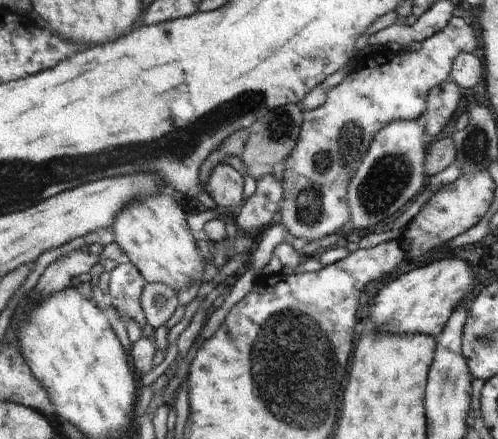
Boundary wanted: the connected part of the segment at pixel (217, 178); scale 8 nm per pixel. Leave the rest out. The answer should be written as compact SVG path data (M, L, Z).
M219 163L212 170L206 182L206 190L218 207L235 210L242 206L244 198L244 177L239 171L226 163Z

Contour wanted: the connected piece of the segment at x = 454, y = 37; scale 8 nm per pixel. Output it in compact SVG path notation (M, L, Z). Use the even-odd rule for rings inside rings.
M452 17L448 24L436 32L434 36L424 39L420 50L404 51L389 55L387 62L354 68L340 84L330 88L327 100L322 106L311 110L302 110L303 122L301 131L285 160L285 170L281 180L283 196L278 203L281 210L277 213L276 221L295 238L302 238L306 242L317 242L325 236L330 236L344 228L350 222L350 208L348 206L348 186L356 174L374 135L384 125L396 120L417 120L426 112L426 97L428 92L438 84L450 81L452 65L456 56L462 51L471 52L478 48L478 36L474 28L468 25L462 17Z

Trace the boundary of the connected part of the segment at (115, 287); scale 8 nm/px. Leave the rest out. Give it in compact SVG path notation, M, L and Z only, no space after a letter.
M130 262L118 263L111 272L107 302L124 318L132 319L141 329L147 324L140 295L147 282Z

